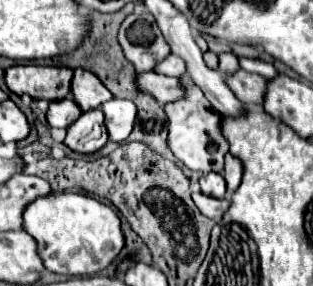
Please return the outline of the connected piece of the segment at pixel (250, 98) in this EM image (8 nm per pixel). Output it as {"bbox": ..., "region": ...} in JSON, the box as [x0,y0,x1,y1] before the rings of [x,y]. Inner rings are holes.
{"bbox":[226,69,266,107],"region":[[[238,69],[236,73],[226,77],[226,85],[230,85],[232,93],[248,107],[262,107],[262,93],[266,91],[266,79],[260,75],[246,73]]]}

